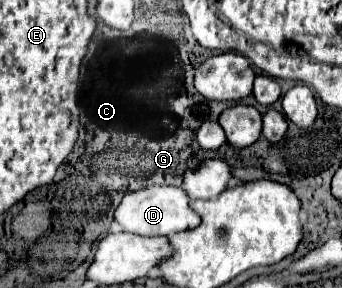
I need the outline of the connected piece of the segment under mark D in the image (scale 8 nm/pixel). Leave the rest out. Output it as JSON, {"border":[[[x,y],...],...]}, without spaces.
{"border":[[[149,186],[137,192],[127,192],[113,218],[123,228],[123,232],[139,236],[169,236],[181,230],[191,230],[201,222],[201,218],[189,208],[187,194],[173,186]]]}

